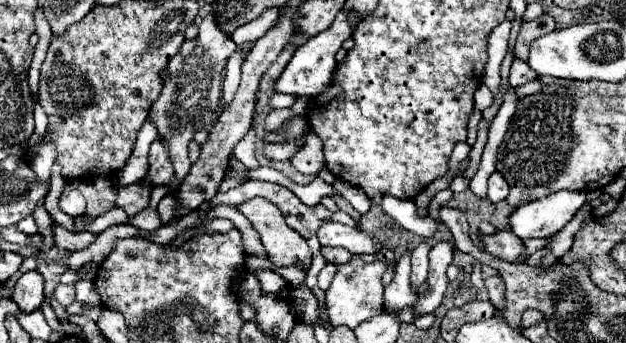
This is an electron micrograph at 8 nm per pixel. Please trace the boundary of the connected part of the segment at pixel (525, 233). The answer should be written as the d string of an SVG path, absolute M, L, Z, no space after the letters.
M555 192L549 194L547 198L533 200L527 206L519 206L511 214L511 232L517 234L519 238L549 238L569 224L569 220L585 204L585 200L587 200L585 192Z

